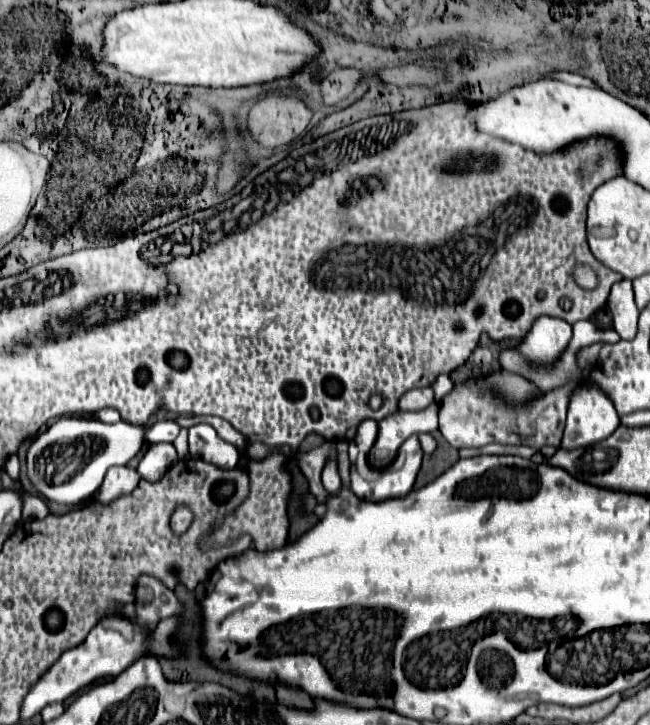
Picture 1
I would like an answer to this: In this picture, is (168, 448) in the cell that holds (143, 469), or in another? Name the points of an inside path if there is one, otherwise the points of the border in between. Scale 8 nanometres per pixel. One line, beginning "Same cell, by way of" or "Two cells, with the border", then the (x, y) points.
Same cell, by way of (159, 454)

